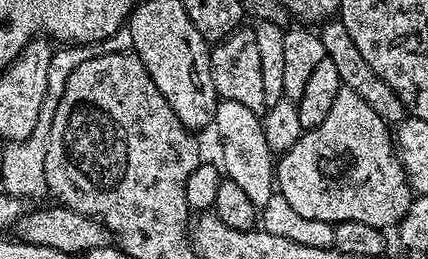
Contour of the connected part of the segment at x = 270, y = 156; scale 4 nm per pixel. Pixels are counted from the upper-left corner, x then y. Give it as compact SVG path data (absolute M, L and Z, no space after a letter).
M219 100L213 128L218 129L218 137L222 140L220 165L225 176L232 183L237 183L254 205L266 205L276 191L276 157L268 147L268 139L264 139L262 117L240 103Z

